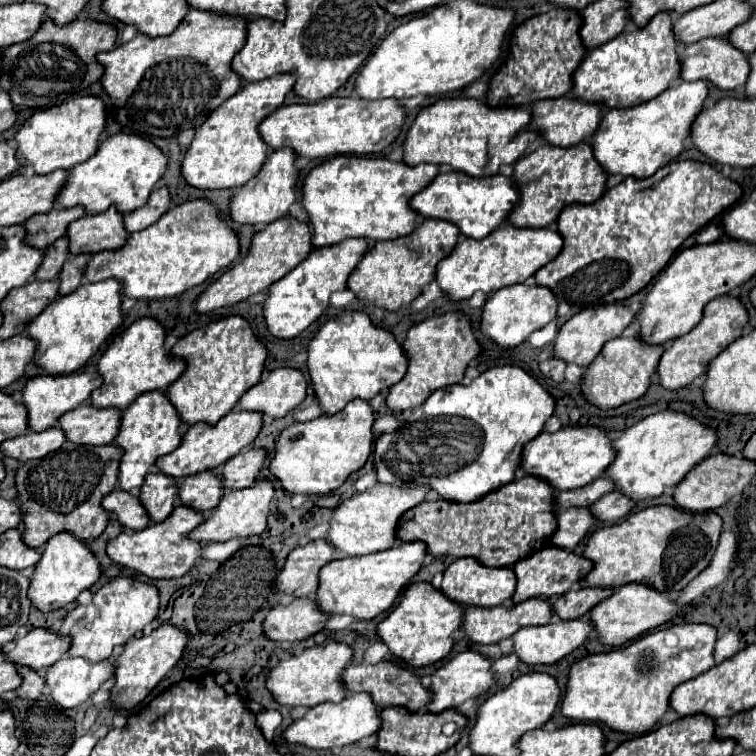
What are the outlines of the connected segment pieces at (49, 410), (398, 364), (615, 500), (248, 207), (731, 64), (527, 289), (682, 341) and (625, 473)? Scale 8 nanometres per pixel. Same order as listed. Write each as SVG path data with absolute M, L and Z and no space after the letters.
M81 371L69 373L69 375L39 375L39 377L29 379L29 381L25 383L25 387L23 387L23 405L25 405L25 409L27 409L27 425L29 425L29 429L31 429L31 431L45 431L45 429L53 427L63 413L67 413L69 409L75 409L75 407L79 407L81 403L85 403L85 401L89 399L91 391L97 389L99 385L101 385L99 375L93 377L93 373L81 373Z
M345 311L329 319L307 347L307 371L323 415L335 415L353 399L369 401L377 393L387 391L403 379L405 367L407 357L401 343L387 329L373 325L363 311Z
M615 491L603 495L599 501L595 501L589 509L591 515L601 523L617 523L623 517L629 515L629 511L635 507L635 503L627 503L623 495L615 495Z
M271 151L259 169L259 173L245 183L243 187L235 189L229 201L229 217L239 225L269 225L275 219L281 219L287 215L289 205L297 199L297 179L299 171L295 169L297 155L291 155L291 151Z
M711 37L683 47L683 51L679 53L679 65L679 77L683 81L703 79L719 89L735 89L737 85L743 85L747 81L747 57L741 51L735 51L735 47L731 47L731 43L727 43L725 37Z
M535 283L511 285L511 287L495 291L491 297L485 299L479 329L485 337L489 337L495 345L499 345L503 349L517 347L533 331L537 331L537 329L545 327L549 321L553 321L555 313L557 313L557 299L545 287L539 287Z
M715 297L713 301L709 301L703 309L701 321L687 335L681 335L669 347L665 347L659 359L659 367L655 371L659 377L659 383L669 391L689 385L695 377L703 375L703 371L707 369L707 363L715 359L719 351L723 351L731 341L741 337L741 331L745 325L747 325L747 313L737 297Z
M661 411L641 419L613 441L611 447L615 451L615 459L605 469L605 477L615 483L619 493L633 501L657 497L667 487L675 487L701 459L709 457L715 441L715 431L697 423L695 419L675 411Z

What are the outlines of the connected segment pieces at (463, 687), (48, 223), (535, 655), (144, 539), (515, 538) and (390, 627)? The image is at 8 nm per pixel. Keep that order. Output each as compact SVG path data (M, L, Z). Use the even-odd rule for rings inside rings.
M473 651L459 653L431 675L431 685L429 685L431 701L427 705L427 711L441 713L441 711L447 711L447 709L455 709L463 701L483 695L491 687L493 681L495 681L495 675L491 673L491 661L487 657L473 653Z
M53 207L51 211L43 213L43 215L35 215L31 219L27 219L23 223L25 227L25 239L27 245L43 249L47 245L51 245L55 239L63 237L67 231L67 225L75 219L81 219L85 215L85 211L81 207L73 207L73 209L61 209L61 207Z
M587 619L555 621L541 627L521 627L513 633L513 653L527 665L557 663L579 645L583 645L593 631Z
M175 507L173 513L163 523L147 525L143 531L121 533L113 541L107 543L107 555L113 563L129 567L137 573L143 573L149 579L175 579L191 571L191 567L201 559L203 547L199 543L191 543L191 539L183 539L187 531L193 531L203 521L199 511L191 511L189 507Z
M525 475L473 503L423 501L409 509L397 525L397 539L423 541L433 557L473 557L485 567L511 567L519 559L541 551L555 533L553 489L543 479Z
M409 583L399 597L399 605L377 625L377 637L383 641L391 655L407 667L425 667L435 661L441 661L449 655L453 641L451 633L459 629L463 621L463 607L443 599L429 583Z

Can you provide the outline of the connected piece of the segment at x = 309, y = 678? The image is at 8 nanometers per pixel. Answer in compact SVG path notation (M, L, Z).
M327 643L327 645L315 645L309 649L303 649L299 655L293 655L279 665L275 665L267 679L265 687L273 695L273 699L287 707L315 707L319 703L339 703L345 697L345 687L339 681L339 675L351 661L351 647L343 643Z

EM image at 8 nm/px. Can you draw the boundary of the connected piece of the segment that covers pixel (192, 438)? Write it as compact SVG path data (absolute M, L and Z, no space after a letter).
M233 409L215 427L211 427L207 423L191 425L183 433L183 443L179 443L179 447L175 451L159 457L155 461L155 465L159 467L161 473L171 475L175 479L195 475L195 473L201 473L201 471L209 471L209 469L217 469L227 459L231 459L231 455L237 455L243 447L253 443L253 439L257 437L257 433L261 429L261 417L263 415L259 415L259 413L247 413L247 411Z

